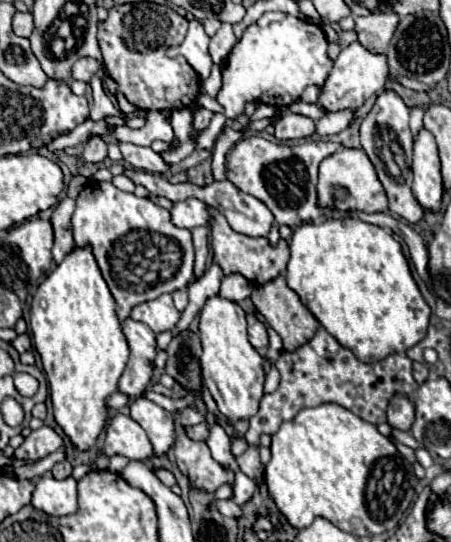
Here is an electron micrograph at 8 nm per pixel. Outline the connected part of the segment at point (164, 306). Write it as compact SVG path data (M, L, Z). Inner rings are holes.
M162 294L156 300L134 306L130 318L144 322L146 326L150 326L150 330L154 334L160 334L160 332L172 330L176 326L178 318L180 318L180 310L174 306L172 294Z

